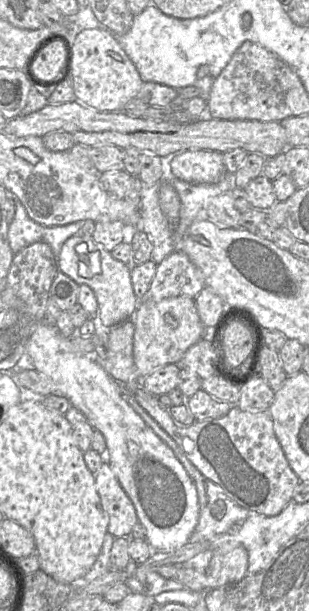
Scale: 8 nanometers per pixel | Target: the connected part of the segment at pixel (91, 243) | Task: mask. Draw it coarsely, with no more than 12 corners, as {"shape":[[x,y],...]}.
{"shape":[[91,236],[66,240],[59,272],[94,291],[98,323],[133,317],[131,266]]}

